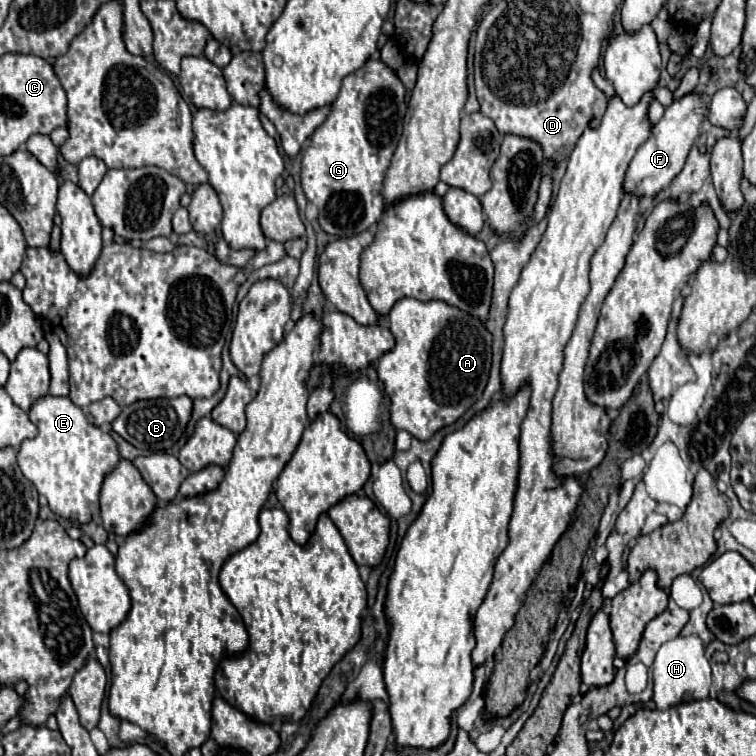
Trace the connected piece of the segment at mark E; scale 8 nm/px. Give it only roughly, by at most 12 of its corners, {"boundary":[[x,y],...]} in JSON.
{"boundary":[[69,397],[29,409],[17,461],[53,513],[79,525],[119,463]]}

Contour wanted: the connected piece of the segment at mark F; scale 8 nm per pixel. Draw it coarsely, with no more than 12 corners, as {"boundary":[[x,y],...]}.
{"boundary":[[705,105],[665,109],[623,179],[645,199],[669,187],[699,137]]}

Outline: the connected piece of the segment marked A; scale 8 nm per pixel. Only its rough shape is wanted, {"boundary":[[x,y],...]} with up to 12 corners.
{"boundary":[[399,299],[377,365],[391,423],[425,441],[483,393],[491,333]]}

